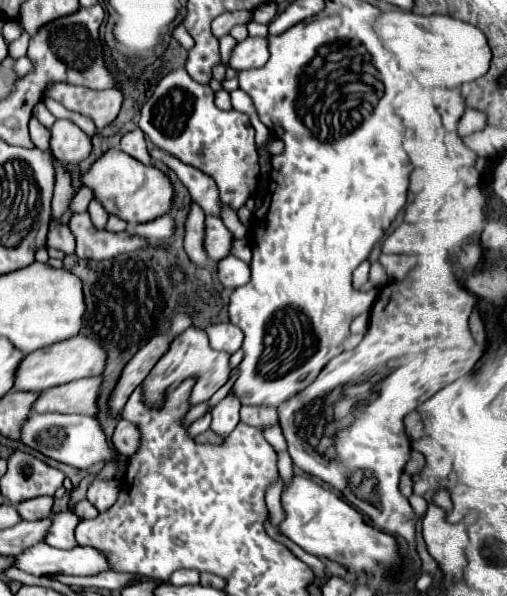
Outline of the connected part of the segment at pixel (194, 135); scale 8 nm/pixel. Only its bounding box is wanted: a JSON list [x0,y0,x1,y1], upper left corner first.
[138,69,260,211]

